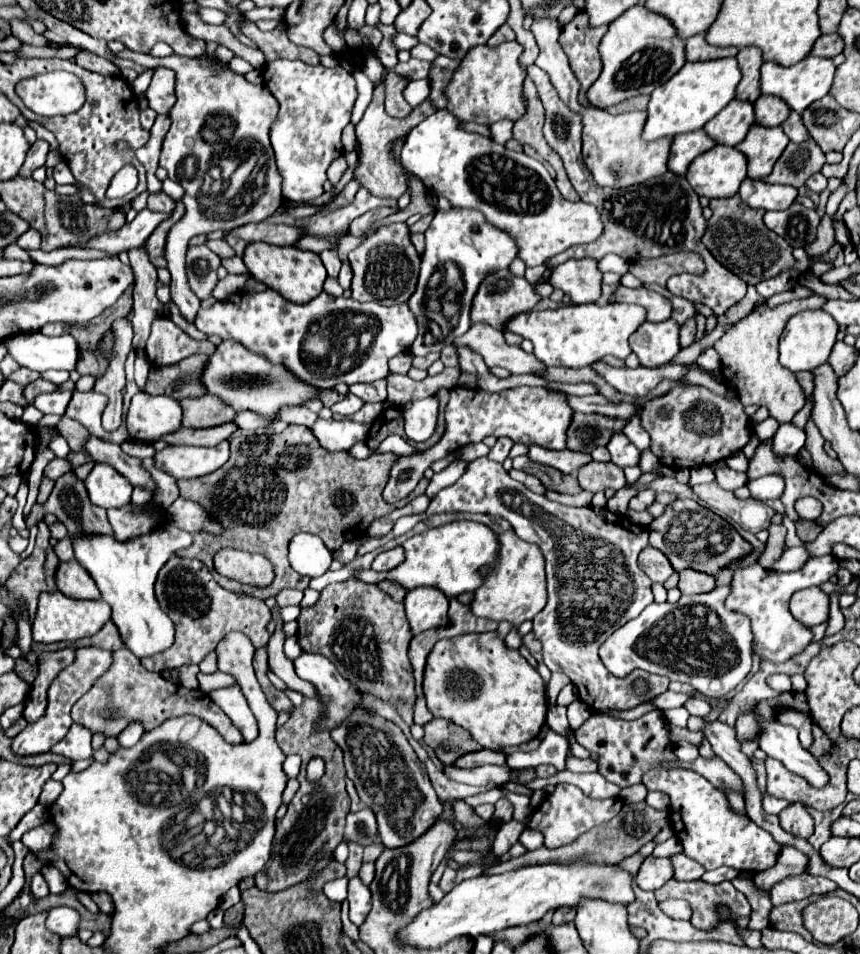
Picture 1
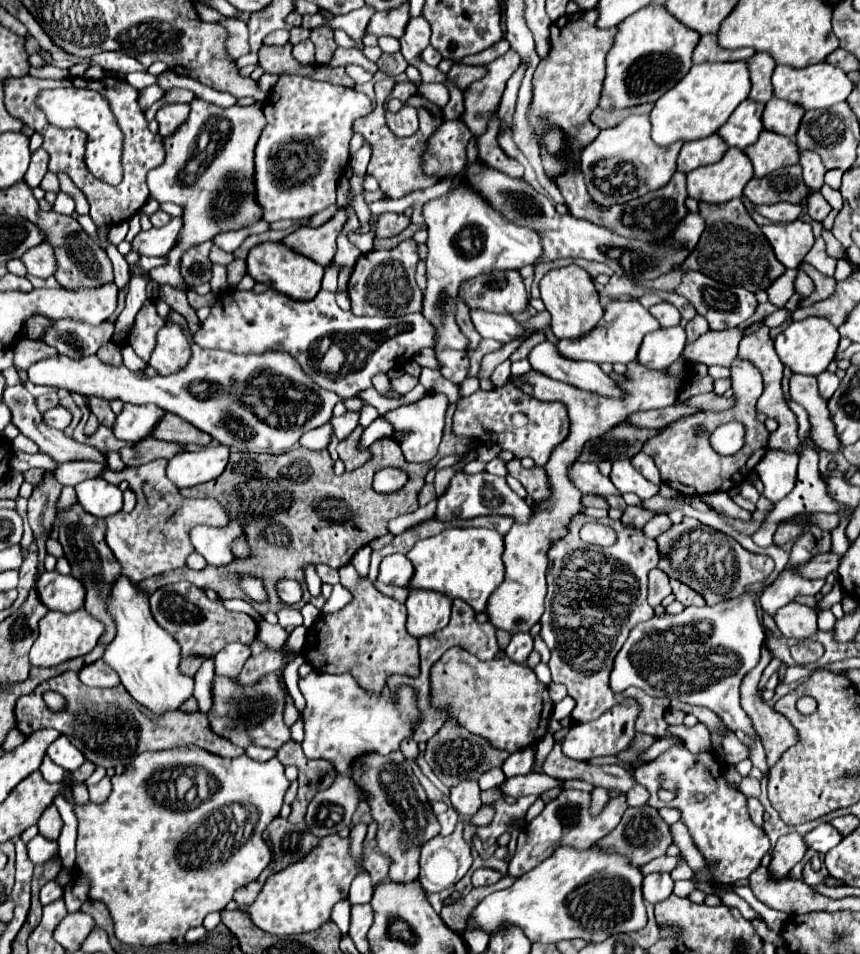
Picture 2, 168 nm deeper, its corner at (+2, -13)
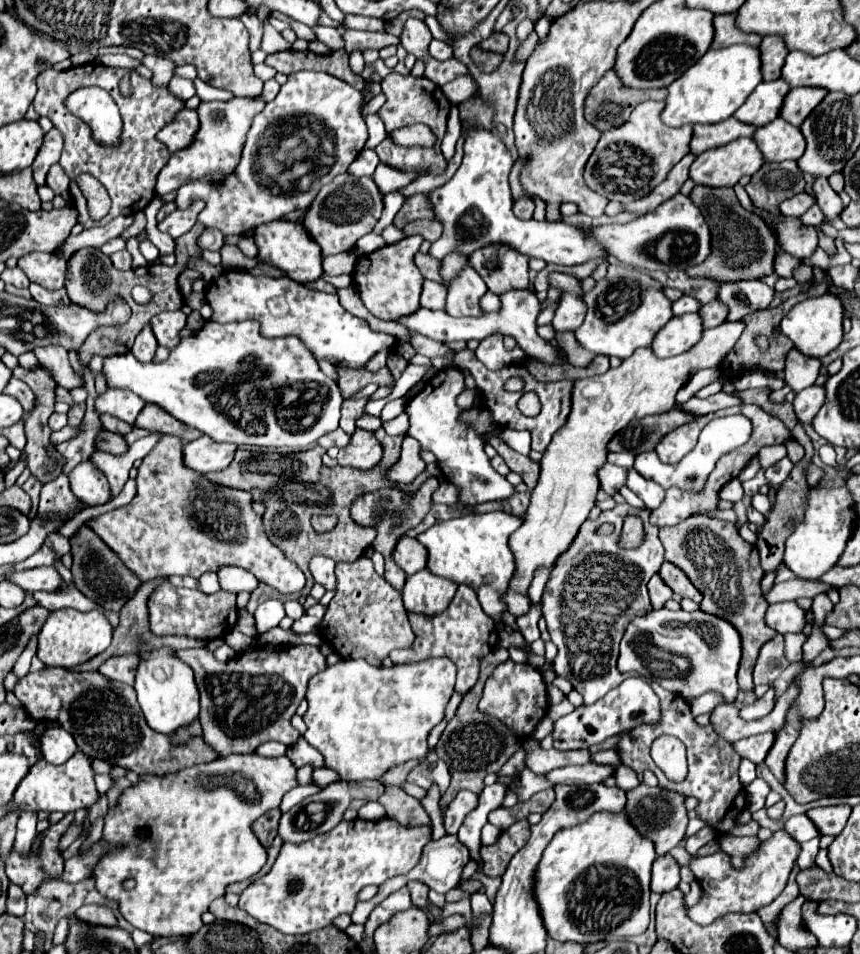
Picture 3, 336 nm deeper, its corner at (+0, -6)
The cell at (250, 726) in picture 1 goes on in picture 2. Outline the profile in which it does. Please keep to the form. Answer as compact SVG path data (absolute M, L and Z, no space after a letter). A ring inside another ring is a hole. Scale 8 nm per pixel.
M249 745L245 749L245 753L255 761L267 761L267 759L275 757L275 749L265 749L265 747L257 747L257 745Z

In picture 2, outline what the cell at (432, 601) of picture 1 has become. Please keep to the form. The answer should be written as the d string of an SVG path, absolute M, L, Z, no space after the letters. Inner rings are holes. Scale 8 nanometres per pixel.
M411 591L405 607L409 613L407 631L409 631L409 635L413 635L417 639L441 631L449 623L449 617L451 617L451 599L443 597L441 593L435 593L435 591Z

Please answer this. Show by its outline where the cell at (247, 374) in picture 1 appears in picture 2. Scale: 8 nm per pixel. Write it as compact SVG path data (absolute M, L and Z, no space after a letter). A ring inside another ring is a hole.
M193 345L193 355L187 367L173 375L147 377L133 373L125 365L113 367L97 359L97 355L71 359L53 355L33 363L27 373L35 385L65 387L71 393L95 395L107 401L121 399L123 403L153 403L167 413L177 413L197 429L231 447L233 451L265 451L285 453L299 437L331 419L331 411L339 397L321 389L307 377L289 353L237 355Z

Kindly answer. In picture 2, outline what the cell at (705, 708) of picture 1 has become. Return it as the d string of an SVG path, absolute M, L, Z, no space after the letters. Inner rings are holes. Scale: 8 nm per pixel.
M723 731L722 746L725 751L725 759L729 763L739 763L747 757L747 747L735 737L733 731Z

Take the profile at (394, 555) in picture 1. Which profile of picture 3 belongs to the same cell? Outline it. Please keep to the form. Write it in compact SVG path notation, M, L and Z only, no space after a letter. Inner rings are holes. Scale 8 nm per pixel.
M403 536L403 538L399 538L399 542L395 546L393 560L397 562L399 568L403 568L405 574L419 572L427 566L427 548L417 538Z

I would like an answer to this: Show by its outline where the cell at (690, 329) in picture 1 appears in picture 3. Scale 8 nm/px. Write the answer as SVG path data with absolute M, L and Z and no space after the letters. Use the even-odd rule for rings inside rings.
M711 300L709 304L703 304L701 310L699 310L703 322L705 322L705 328L713 328L713 326L719 326L721 322L727 320L727 306L721 302L721 300Z

